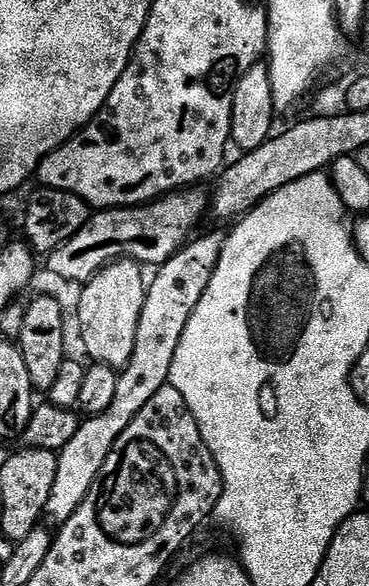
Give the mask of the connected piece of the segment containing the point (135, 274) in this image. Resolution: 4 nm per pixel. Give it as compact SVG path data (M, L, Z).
M113 260L78 289L79 336L94 363L121 370L133 355L137 322L141 322L141 306L147 293L143 272L144 269L134 260Z

